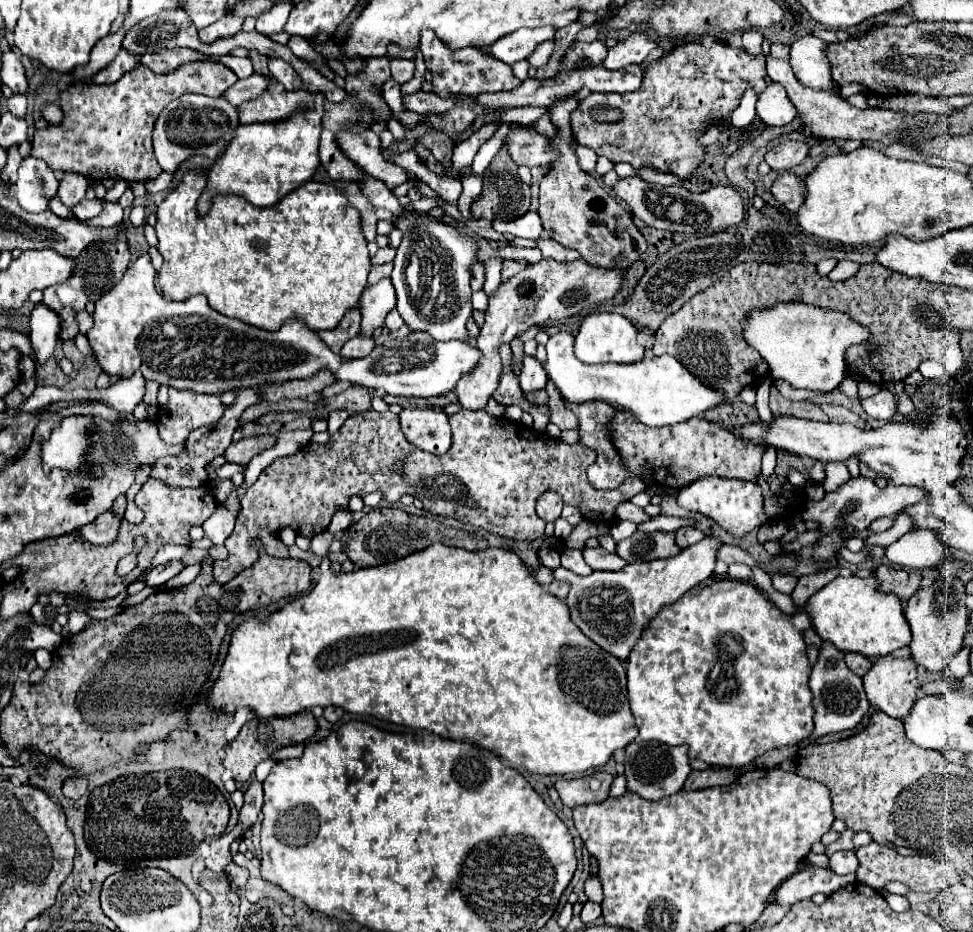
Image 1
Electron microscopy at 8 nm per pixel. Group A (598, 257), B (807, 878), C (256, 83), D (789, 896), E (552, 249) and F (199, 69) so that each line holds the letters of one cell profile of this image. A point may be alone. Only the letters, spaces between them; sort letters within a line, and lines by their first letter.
A
B D
C
E
F

